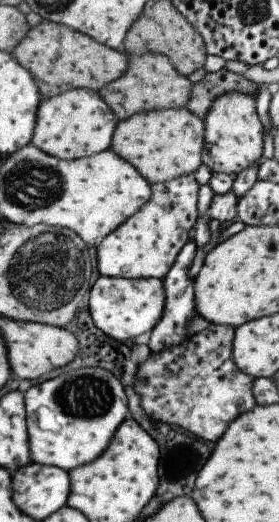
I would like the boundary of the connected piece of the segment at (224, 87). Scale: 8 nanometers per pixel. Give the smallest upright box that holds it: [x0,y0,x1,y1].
[186,69,259,120]

